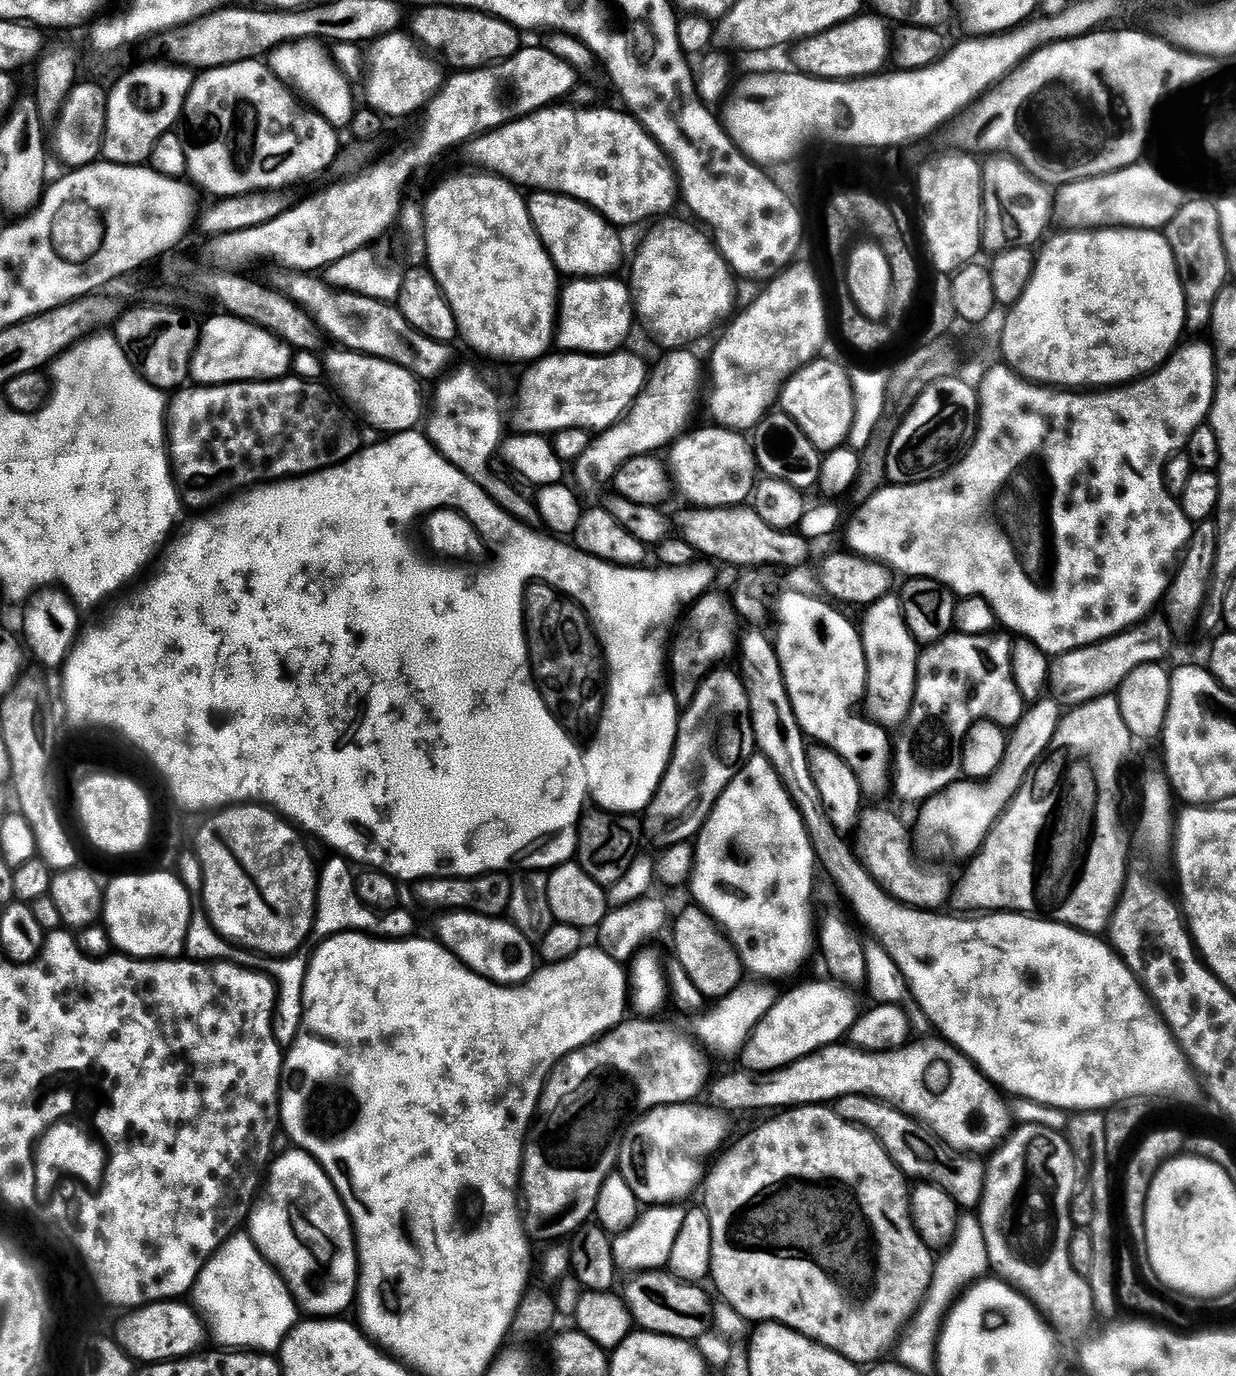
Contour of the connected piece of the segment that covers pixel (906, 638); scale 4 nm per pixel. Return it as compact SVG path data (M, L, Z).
M899 595L883 596L878 602L867 605L864 625L859 625L861 642L864 644L868 667L866 710L871 719L888 730L899 729L910 714L916 697L916 671L922 651L912 636L904 617L904 602Z

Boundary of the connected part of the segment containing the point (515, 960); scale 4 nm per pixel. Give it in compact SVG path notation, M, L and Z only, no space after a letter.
M445 911L436 920L435 939L458 957L465 968L485 976L493 984L524 986L537 970L538 952L533 941L527 940L512 925L511 919L483 916L477 912Z

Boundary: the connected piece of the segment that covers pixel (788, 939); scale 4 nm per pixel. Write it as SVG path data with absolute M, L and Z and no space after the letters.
M759 754L751 756L743 764L740 772L730 782L730 786L726 786L726 790L718 798L714 810L708 815L708 821L701 828L699 836L695 837L694 847L696 850L696 865L692 867L692 878L690 881L692 896L696 899L693 901L720 925L728 941L736 947L741 964L744 965L751 975L753 972L754 975L765 976L768 980L774 979L775 976L794 975L811 958L811 952L814 952L818 944L818 936L814 931L814 920L812 924L812 891L816 888L818 861L815 850L812 849L812 842L808 836L807 826L804 824L804 819L792 795L789 794L783 782L780 781L780 776L776 773L774 765L765 756Z

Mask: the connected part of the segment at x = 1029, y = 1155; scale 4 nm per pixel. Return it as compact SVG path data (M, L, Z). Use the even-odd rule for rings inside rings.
M1035 1122L1028 1123L1025 1128L1017 1127L991 1153L992 1161L989 1159L986 1164L984 1193L978 1215L982 1222L982 1234L986 1234L988 1262L999 1279L1012 1285L1017 1292L1024 1293L1040 1309L1057 1333L1080 1332L1091 1322L1096 1307L1088 1278L1080 1277L1070 1260L1074 1233L1072 1195L1076 1192L1078 1157L1064 1132L1055 1132Z

